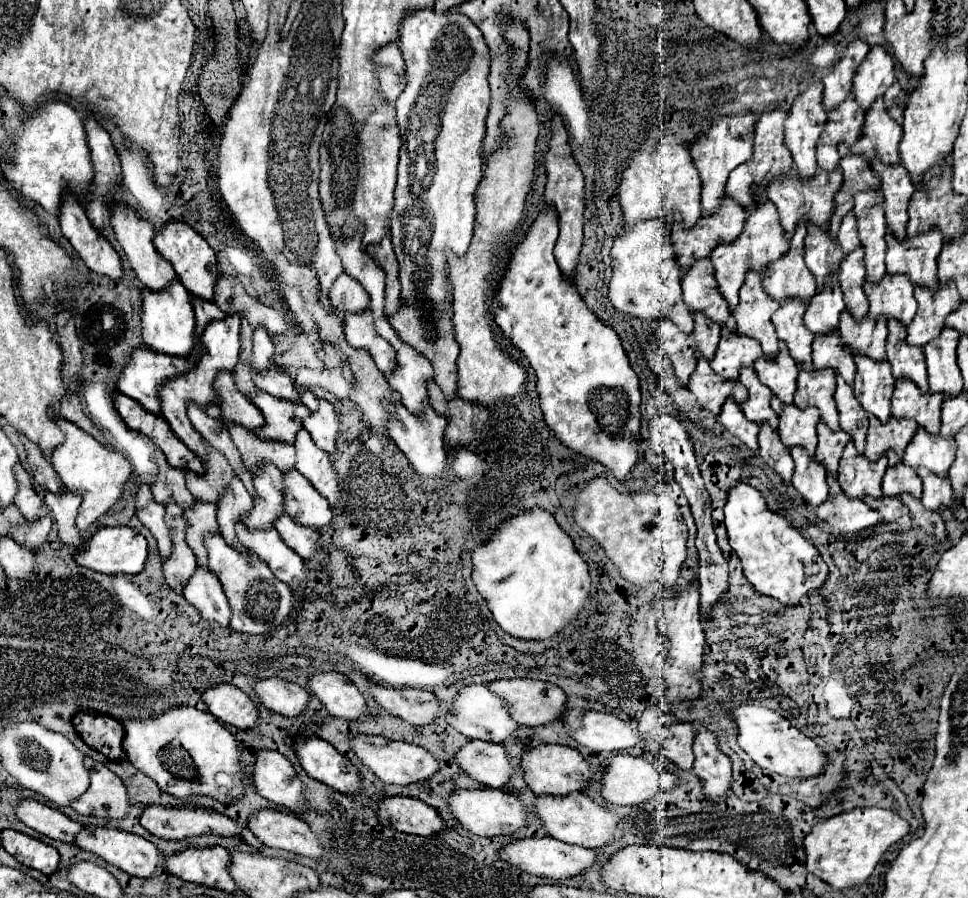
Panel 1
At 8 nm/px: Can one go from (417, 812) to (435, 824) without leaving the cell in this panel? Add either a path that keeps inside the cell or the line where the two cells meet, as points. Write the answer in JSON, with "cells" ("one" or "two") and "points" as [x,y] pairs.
{"cells":"one","points":[[427,816]]}

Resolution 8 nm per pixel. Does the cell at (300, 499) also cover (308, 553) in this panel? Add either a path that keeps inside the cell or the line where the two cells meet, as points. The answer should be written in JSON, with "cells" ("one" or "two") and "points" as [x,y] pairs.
{"cells":"two","points":[[285,512],[289,514],[291,520],[294,520],[294,523],[296,525],[301,525],[303,528],[315,529],[315,532],[320,532]]}

